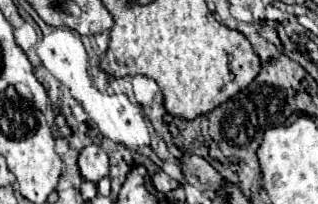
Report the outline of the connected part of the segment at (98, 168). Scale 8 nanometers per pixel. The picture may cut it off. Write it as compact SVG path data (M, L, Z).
M87 145L79 153L77 167L85 181L97 183L99 179L109 175L109 157L99 145Z

